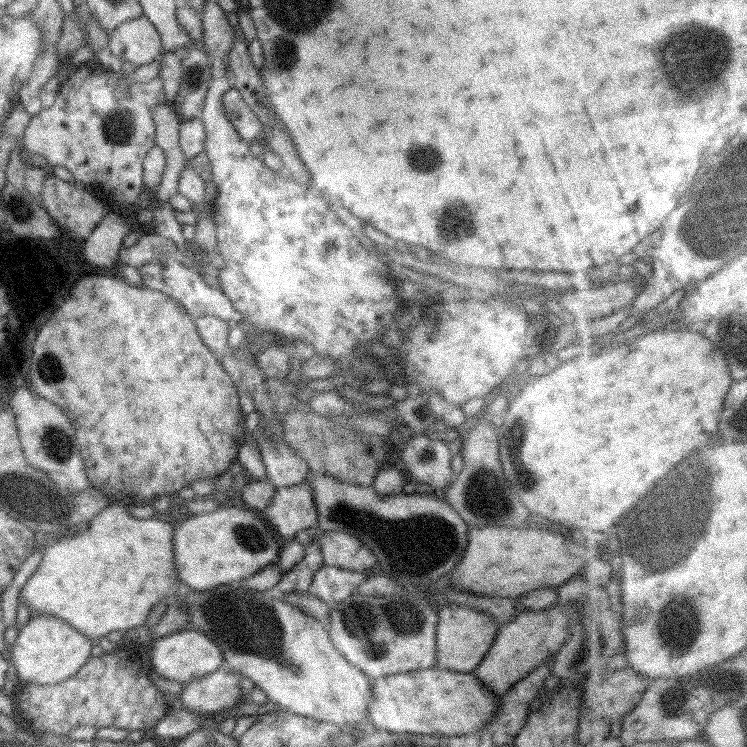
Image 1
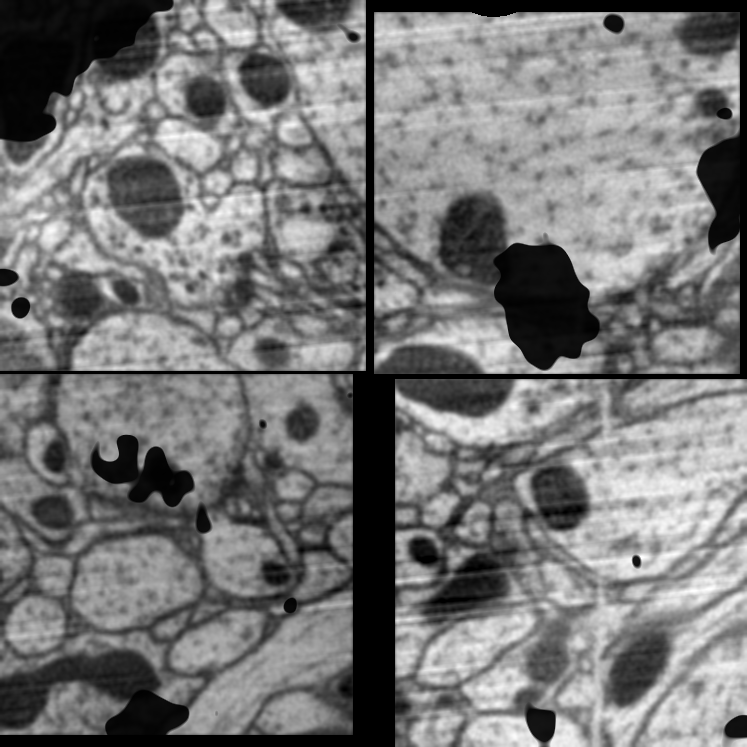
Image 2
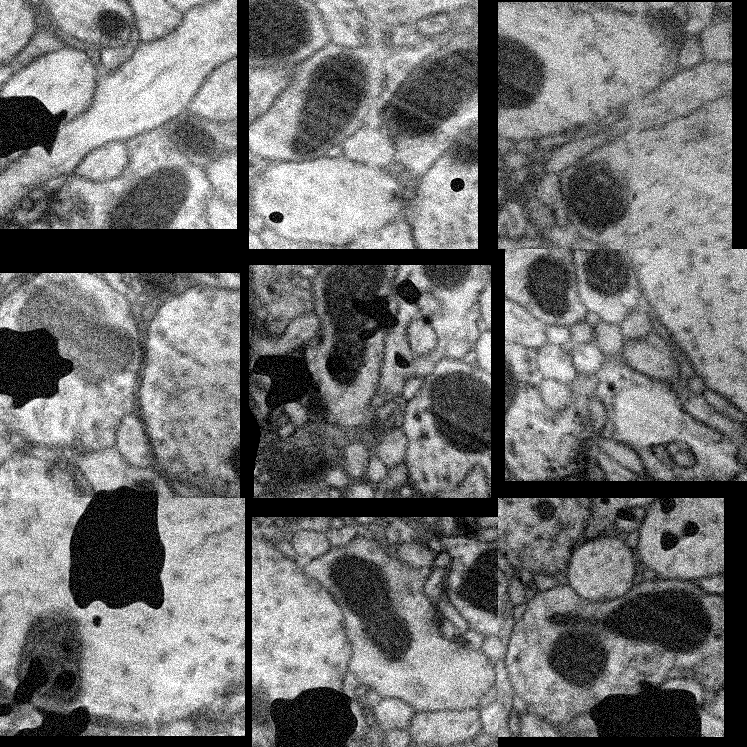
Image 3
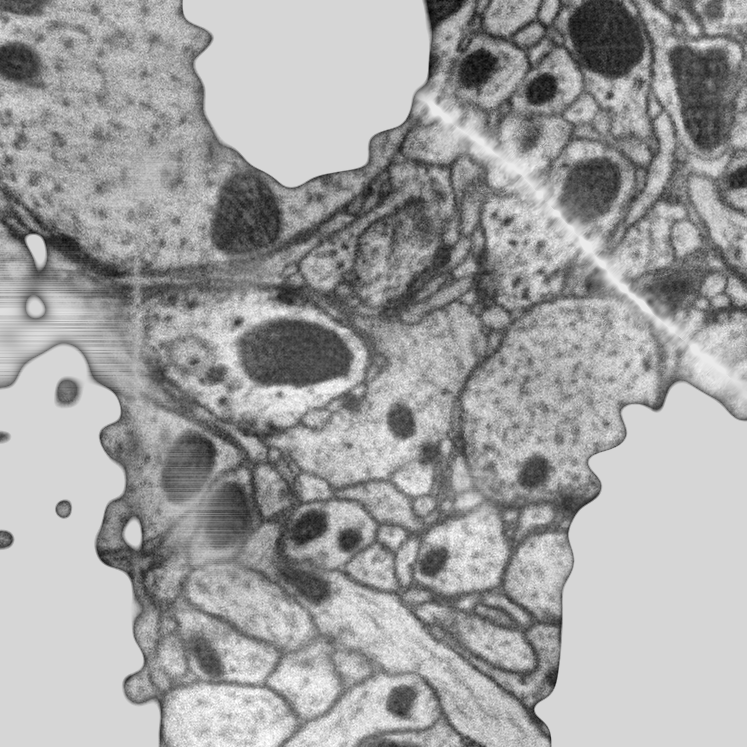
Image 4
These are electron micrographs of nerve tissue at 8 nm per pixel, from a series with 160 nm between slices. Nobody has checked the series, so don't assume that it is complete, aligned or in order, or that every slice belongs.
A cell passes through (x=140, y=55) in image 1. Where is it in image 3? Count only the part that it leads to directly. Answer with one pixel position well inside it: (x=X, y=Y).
(x=539, y=273)

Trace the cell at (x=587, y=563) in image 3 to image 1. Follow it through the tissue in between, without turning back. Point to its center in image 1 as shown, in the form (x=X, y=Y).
(x=47, y=650)

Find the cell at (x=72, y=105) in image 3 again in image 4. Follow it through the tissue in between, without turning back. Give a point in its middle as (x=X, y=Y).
(x=506, y=649)

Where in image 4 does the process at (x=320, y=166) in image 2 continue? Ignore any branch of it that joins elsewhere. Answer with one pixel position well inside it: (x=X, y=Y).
(x=441, y=143)

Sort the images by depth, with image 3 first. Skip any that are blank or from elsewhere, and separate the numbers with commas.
3, 2, 4, 1

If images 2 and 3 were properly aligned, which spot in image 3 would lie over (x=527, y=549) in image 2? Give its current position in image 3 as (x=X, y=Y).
(x=557, y=246)

